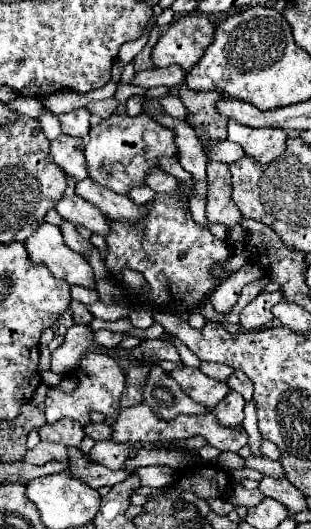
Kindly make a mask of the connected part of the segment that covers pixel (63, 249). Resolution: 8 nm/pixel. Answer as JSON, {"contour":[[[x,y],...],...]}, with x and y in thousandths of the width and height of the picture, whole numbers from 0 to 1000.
{"contour":[[[135,420],[103,439],[103,446],[77,454],[77,469],[96,495],[141,499],[174,526],[270,544],[302,544],[302,518],[289,499],[206,461],[186,427]]]}

